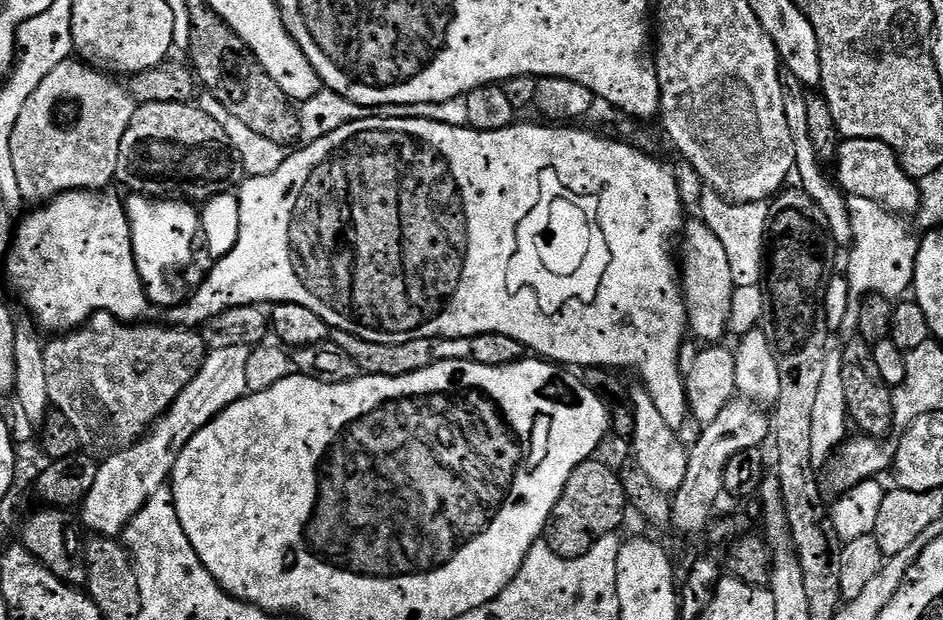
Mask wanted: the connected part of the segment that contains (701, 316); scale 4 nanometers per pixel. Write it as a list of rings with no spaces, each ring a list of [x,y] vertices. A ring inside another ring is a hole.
[[[699,218],[689,219],[682,229],[684,240],[684,257],[678,260],[678,279],[684,294],[684,304],[688,307],[688,326],[691,335],[696,335],[704,342],[720,342],[728,332],[730,306],[732,298],[732,279],[730,262],[722,242]]]

